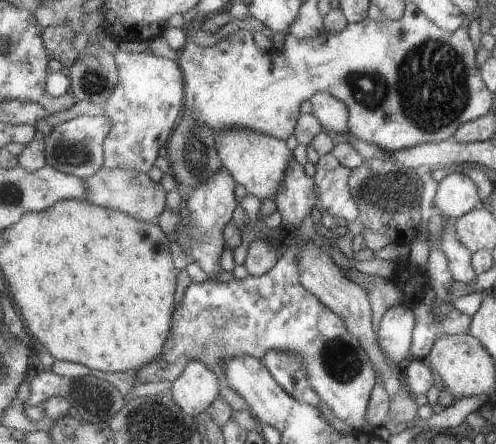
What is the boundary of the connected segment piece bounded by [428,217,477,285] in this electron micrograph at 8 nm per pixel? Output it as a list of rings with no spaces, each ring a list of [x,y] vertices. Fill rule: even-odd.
[[[450,218],[438,243],[434,243],[429,234],[429,246],[430,248],[439,247],[440,251],[447,257],[447,264],[454,281],[472,285],[477,282],[477,275],[471,264],[472,253],[456,239],[454,222],[455,219]]]

